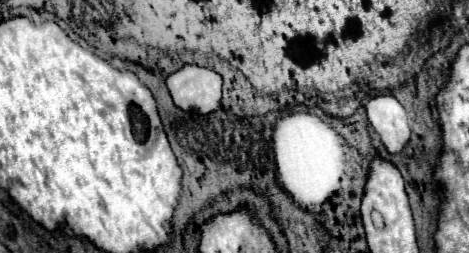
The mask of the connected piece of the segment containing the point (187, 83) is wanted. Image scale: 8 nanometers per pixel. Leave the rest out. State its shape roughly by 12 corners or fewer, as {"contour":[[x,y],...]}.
{"contour":[[200,66],[166,78],[174,104],[210,114],[222,78]]}

